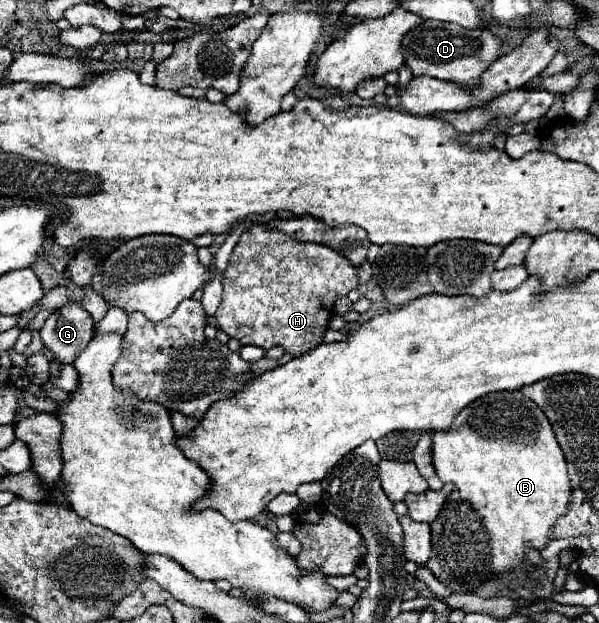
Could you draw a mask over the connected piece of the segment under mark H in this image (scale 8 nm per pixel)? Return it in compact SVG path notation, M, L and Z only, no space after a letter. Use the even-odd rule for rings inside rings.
M256 224L240 236L238 244L232 250L230 262L222 276L222 302L214 318L220 330L224 330L232 338L238 338L242 344L262 346L264 350L270 350L272 346L282 346L286 352L300 356L320 344L322 334L328 328L328 320L332 318L336 296L346 296L356 286L356 268L332 248L326 248L324 244L300 242L290 238L288 234L282 234L280 230L268 228L266 224Z

